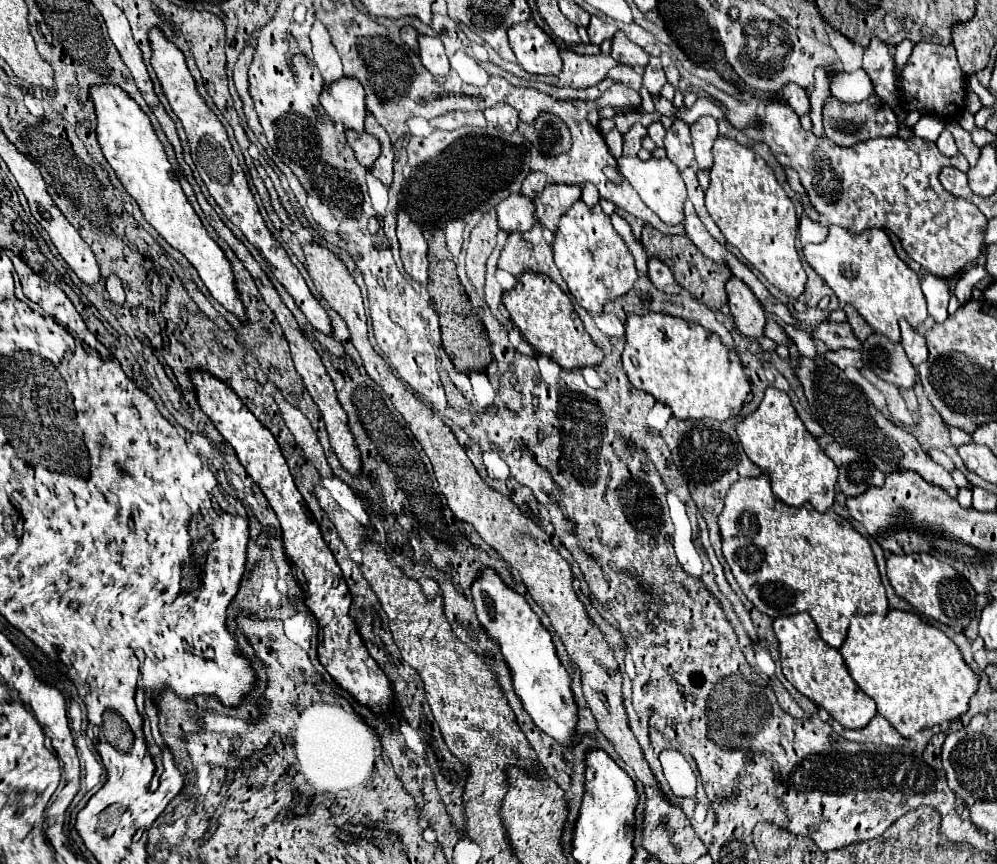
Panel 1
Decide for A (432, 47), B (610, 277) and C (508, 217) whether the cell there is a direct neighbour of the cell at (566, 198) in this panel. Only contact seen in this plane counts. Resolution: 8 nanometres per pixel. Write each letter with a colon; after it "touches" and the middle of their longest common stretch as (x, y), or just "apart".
A: apart
B: touches (564, 213)
C: touches (534, 211)

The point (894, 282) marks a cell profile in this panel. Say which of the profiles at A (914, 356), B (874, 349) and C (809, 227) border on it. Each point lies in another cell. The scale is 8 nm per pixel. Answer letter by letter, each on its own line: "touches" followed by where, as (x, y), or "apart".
A: touches (907, 323)
B: touches (887, 337)
C: touches (822, 241)

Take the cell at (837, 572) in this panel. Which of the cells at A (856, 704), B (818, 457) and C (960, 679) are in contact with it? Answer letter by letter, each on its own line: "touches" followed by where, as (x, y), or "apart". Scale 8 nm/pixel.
A: touches (816, 626)
B: touches (790, 504)
C: touches (844, 639)

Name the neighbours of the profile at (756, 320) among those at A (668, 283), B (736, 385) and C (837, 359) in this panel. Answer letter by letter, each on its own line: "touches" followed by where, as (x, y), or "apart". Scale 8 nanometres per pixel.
A: apart
B: apart
C: apart

